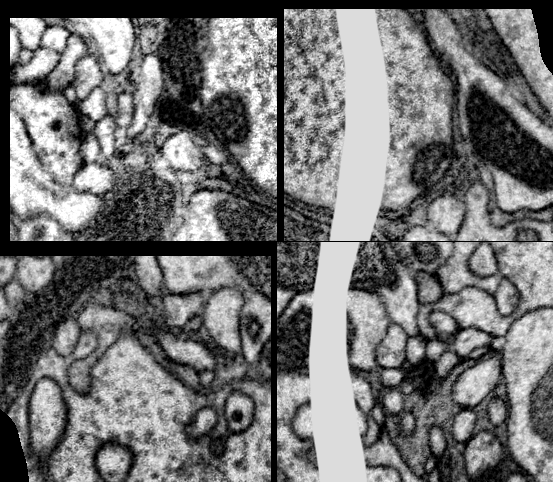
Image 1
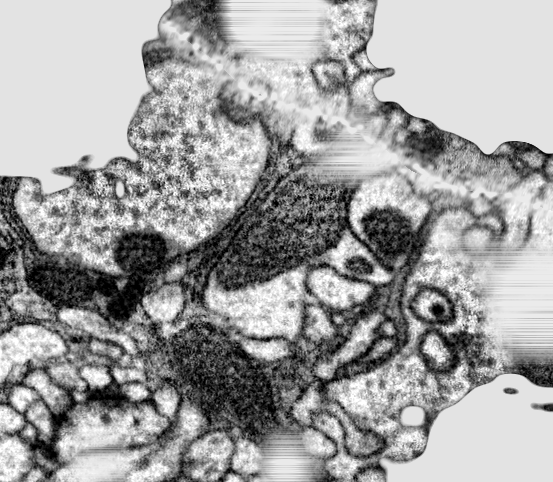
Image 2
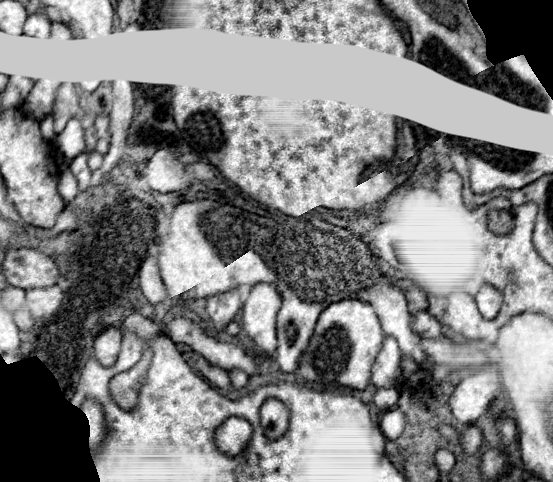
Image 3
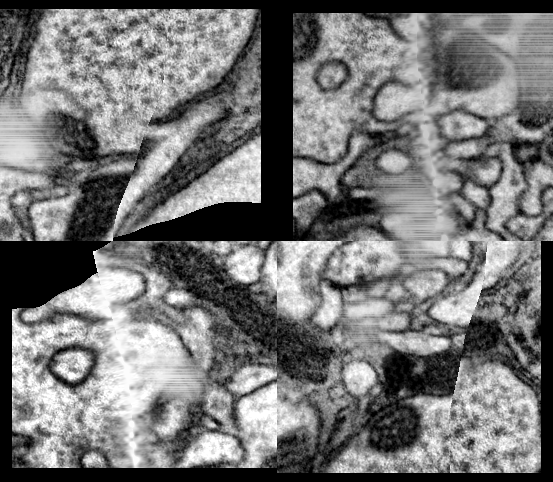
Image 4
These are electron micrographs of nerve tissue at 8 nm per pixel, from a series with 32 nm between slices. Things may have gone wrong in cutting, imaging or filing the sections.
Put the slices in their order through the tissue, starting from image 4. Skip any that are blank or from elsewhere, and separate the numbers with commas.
4, 1, 2, 3

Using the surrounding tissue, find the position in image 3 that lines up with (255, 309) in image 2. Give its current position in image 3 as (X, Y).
(187, 259)

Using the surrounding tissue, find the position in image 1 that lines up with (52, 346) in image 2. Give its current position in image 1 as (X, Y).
(115, 55)

